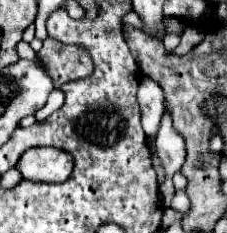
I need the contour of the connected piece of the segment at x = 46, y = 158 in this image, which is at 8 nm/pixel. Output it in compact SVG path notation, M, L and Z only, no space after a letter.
M35 147L21 155L17 169L29 181L63 183L73 171L73 157L55 147Z

